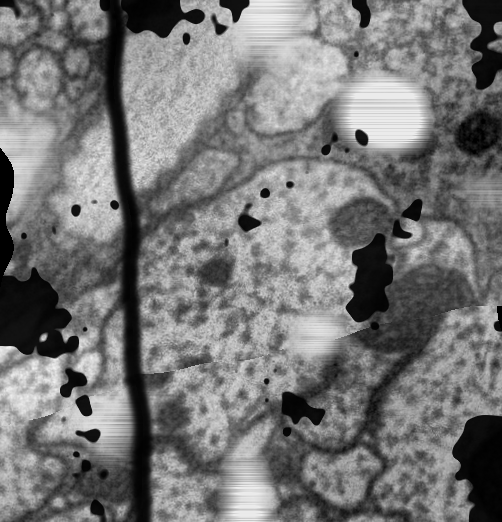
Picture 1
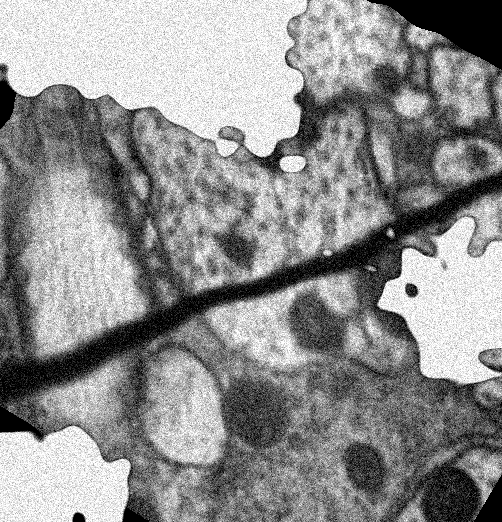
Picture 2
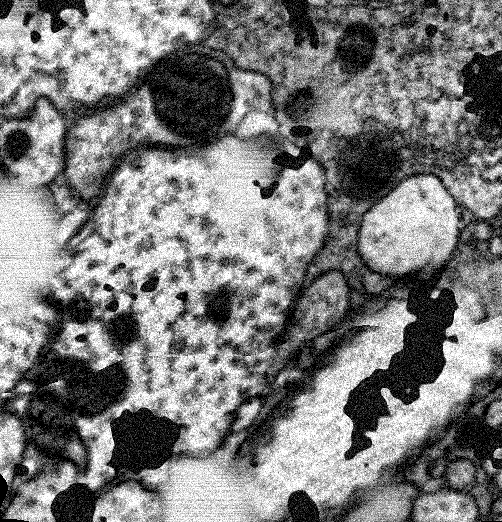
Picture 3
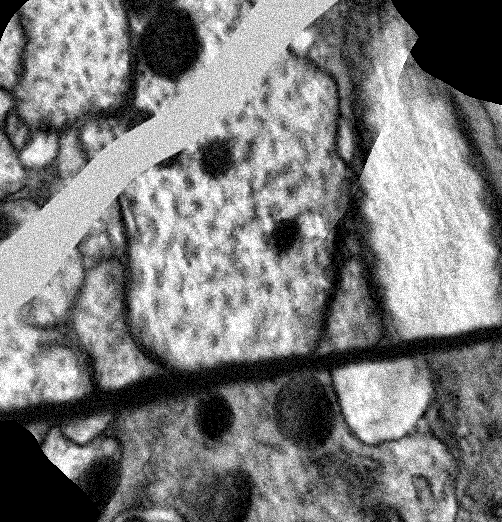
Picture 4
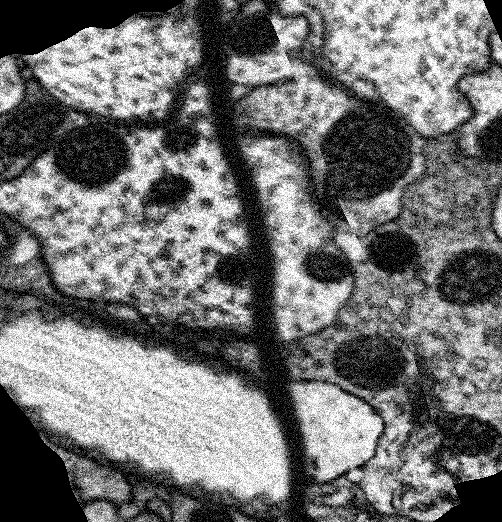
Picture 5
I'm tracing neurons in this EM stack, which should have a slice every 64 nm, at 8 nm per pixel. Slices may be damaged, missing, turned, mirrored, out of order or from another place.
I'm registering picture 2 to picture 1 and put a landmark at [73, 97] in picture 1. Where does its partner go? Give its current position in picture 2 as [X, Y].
[0, 316]

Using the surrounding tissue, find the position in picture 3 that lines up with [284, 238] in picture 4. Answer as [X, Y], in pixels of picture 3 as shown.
[219, 308]

